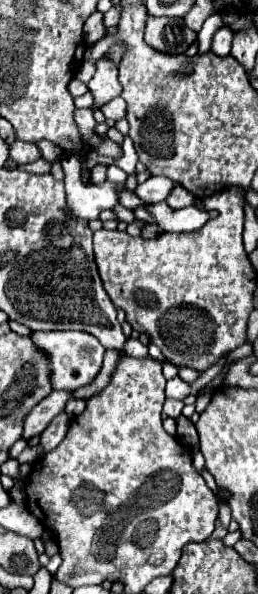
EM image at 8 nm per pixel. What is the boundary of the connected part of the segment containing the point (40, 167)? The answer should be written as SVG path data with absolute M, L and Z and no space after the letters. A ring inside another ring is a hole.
M41 158L33 163L20 165L19 168L31 174L42 175L49 173L50 166L49 162Z

